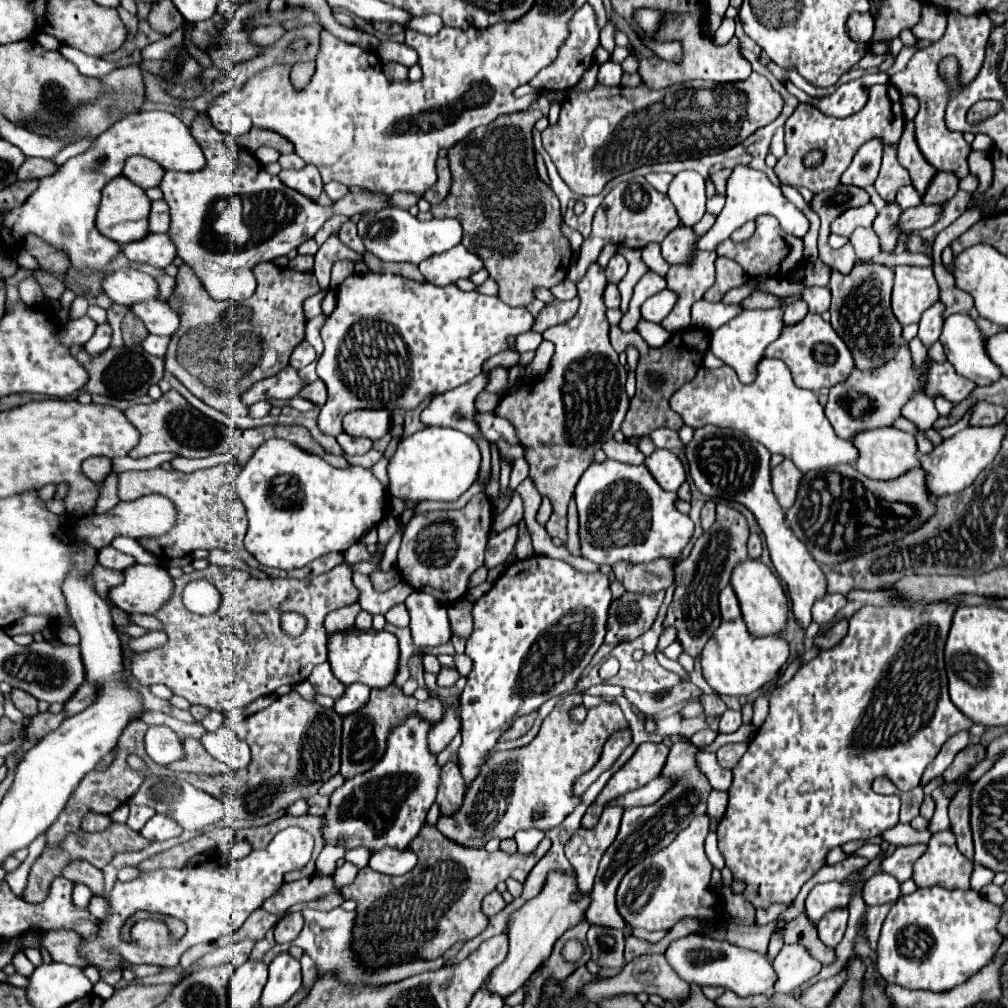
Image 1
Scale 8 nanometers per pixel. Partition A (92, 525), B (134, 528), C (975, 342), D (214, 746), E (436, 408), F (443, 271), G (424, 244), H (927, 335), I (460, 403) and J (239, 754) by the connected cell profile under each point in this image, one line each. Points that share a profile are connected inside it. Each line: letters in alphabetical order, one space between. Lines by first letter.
A B
C
D J
E I
F
G
H

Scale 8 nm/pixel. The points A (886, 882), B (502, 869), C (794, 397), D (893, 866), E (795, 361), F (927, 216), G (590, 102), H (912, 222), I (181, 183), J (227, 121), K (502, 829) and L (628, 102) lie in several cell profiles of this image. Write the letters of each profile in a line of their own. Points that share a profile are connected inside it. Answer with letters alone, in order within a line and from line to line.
A
B
C
D
E
F H
G L
I
J
K

